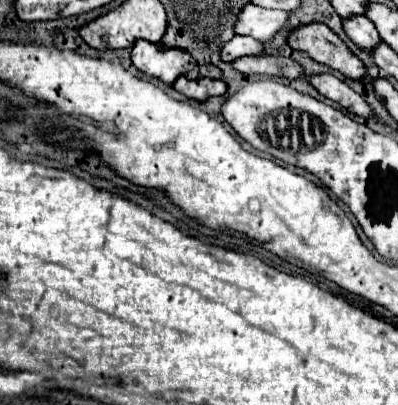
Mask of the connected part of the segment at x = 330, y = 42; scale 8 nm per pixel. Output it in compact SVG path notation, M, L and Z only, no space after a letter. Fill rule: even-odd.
M314 22L300 26L288 36L288 44L294 50L306 52L312 60L342 72L346 78L364 80L366 76L366 66L362 60L356 58L348 46L324 24Z

